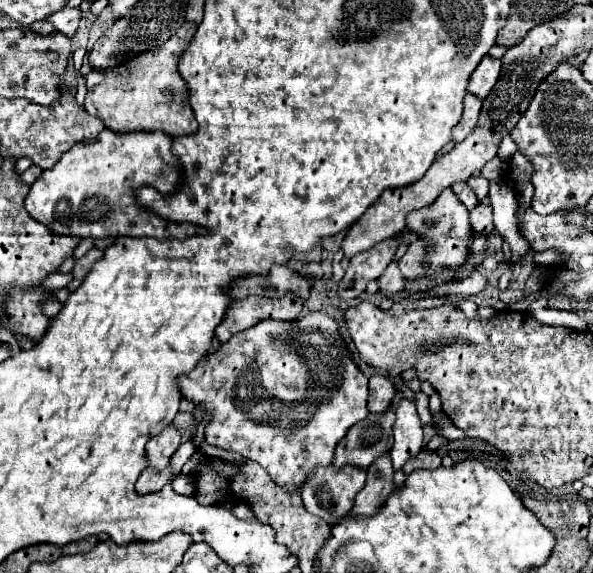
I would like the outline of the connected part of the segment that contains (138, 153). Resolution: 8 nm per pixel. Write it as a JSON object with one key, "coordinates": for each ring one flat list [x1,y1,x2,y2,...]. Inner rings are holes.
{"coordinates":[[103,130,97,140,77,144,69,152,61,156,61,160,49,168,43,170,43,174,31,184,29,194,25,196,25,208,27,212,41,224,45,224,55,234,71,236,77,240,83,238,117,238,117,236,153,236,153,238,187,238,193,234,199,234,201,230,191,224,173,224,157,214,143,210,135,204,133,190,139,186,153,186,163,194,175,192,181,170,171,154,171,138,169,134,113,134,111,130]]}

